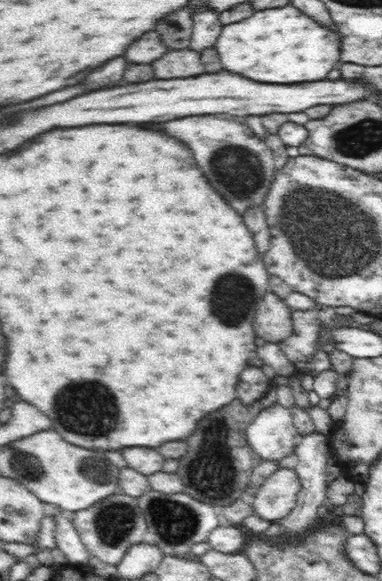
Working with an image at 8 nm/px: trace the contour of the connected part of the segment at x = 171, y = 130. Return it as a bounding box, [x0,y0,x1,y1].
[161,114,274,212]

